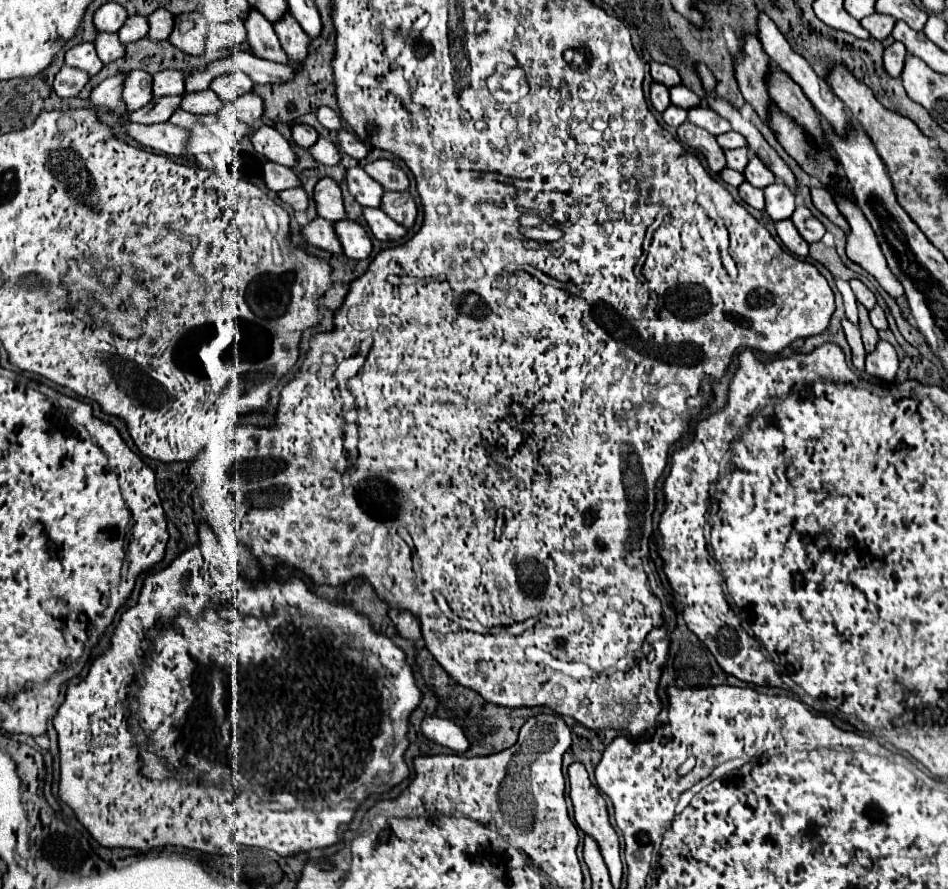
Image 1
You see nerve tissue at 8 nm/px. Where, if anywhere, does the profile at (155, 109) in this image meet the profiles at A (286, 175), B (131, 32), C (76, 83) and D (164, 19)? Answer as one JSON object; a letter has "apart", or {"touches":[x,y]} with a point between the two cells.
{"A":"apart","B":"apart","C":"apart","D":"apart"}

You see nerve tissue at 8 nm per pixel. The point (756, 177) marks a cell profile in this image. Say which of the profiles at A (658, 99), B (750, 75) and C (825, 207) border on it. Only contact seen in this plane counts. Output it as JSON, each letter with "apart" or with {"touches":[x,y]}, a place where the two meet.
{"A":"apart","B":"apart","C":"apart"}

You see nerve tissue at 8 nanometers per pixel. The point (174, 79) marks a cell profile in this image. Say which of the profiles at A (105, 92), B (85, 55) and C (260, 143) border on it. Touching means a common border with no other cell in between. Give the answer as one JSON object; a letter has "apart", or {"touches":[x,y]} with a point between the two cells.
{"A":"apart","B":"apart","C":"apart"}

